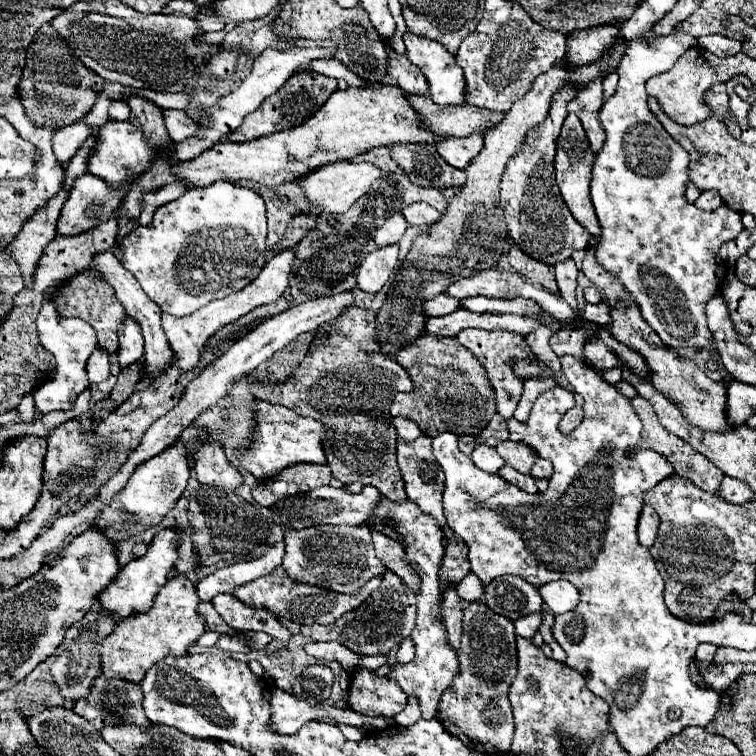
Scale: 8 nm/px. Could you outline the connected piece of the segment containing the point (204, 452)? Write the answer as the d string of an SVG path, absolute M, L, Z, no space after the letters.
M217 441L201 445L199 451L193 455L195 459L195 473L203 485L221 487L227 491L235 491L243 485L243 475L227 461L223 449Z

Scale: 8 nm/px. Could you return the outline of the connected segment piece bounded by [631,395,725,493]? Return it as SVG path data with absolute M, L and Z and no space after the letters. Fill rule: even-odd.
M633 397L631 399L631 405L633 405L633 409L635 409L635 413L639 415L639 419L641 419L641 423L643 423L643 431L641 431L641 441L639 441L639 447L641 449L651 449L651 451L657 451L657 453L661 453L671 465L673 465L673 469L675 469L675 473L677 475L681 475L681 477L685 477L685 479L689 479L689 481L693 481L699 489L703 489L703 491L709 491L709 493L715 493L717 489L719 489L719 485L721 485L721 481L723 481L723 473L707 459L707 457L703 457L699 451L695 451L689 443L685 443L683 439L679 439L679 437L675 437L675 435L671 435L669 431L665 431L663 427L661 427L661 423L657 421L657 417L655 417L655 411L651 409L651 405L643 399L643 397Z

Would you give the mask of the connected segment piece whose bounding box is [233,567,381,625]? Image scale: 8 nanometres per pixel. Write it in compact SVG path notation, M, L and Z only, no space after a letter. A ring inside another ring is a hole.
M277 567L273 573L259 577L247 585L241 585L233 591L235 597L239 597L241 601L255 605L255 607L267 607L271 609L277 617L287 617L299 625L311 625L311 623L321 623L321 625L329 625L335 623L341 615L345 615L347 611L359 607L377 587L381 585L381 579L371 579L367 581L357 593L353 595L343 595L343 593L335 593L329 589L321 589L321 587L311 587L311 585L301 585L301 583L293 583L287 573L283 571L283 567Z

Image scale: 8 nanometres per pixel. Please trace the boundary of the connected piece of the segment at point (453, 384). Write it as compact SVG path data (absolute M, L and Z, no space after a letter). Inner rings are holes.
M421 335L415 345L395 353L395 359L411 373L415 389L397 395L391 405L393 417L413 419L421 431L451 431L455 435L479 435L495 415L495 391L481 363L471 351L459 345L457 337Z

